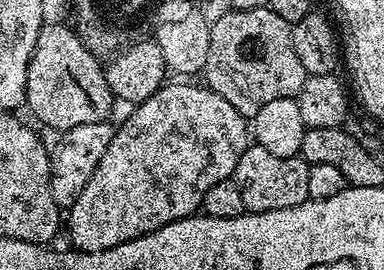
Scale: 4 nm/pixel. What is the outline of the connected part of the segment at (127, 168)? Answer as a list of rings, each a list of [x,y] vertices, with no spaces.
[[[188,80],[172,81],[161,86],[158,92],[154,92],[154,96],[150,96],[146,101],[139,103],[133,109],[136,111],[121,126],[117,125],[115,127],[110,140],[110,148],[106,148],[106,153],[103,154],[102,160],[98,160],[98,168],[94,168],[94,176],[90,176],[86,188],[82,188],[82,196],[78,196],[78,200],[74,200],[74,204],[66,214],[66,234],[68,230],[68,238],[72,241],[69,243],[75,249],[85,250],[86,252],[102,252],[106,248],[114,248],[118,244],[126,244],[130,240],[138,240],[138,236],[146,236],[171,222],[177,222],[183,218],[191,218],[203,207],[206,192],[210,192],[210,188],[214,188],[214,184],[218,184],[218,180],[226,180],[235,175],[238,160],[242,156],[242,152],[250,145],[250,126],[246,121],[245,115],[240,114],[238,108],[234,108],[234,104],[229,104],[226,100],[222,100],[222,96],[218,96],[218,92],[208,89],[207,85],[191,86],[188,83],[191,81]]]

